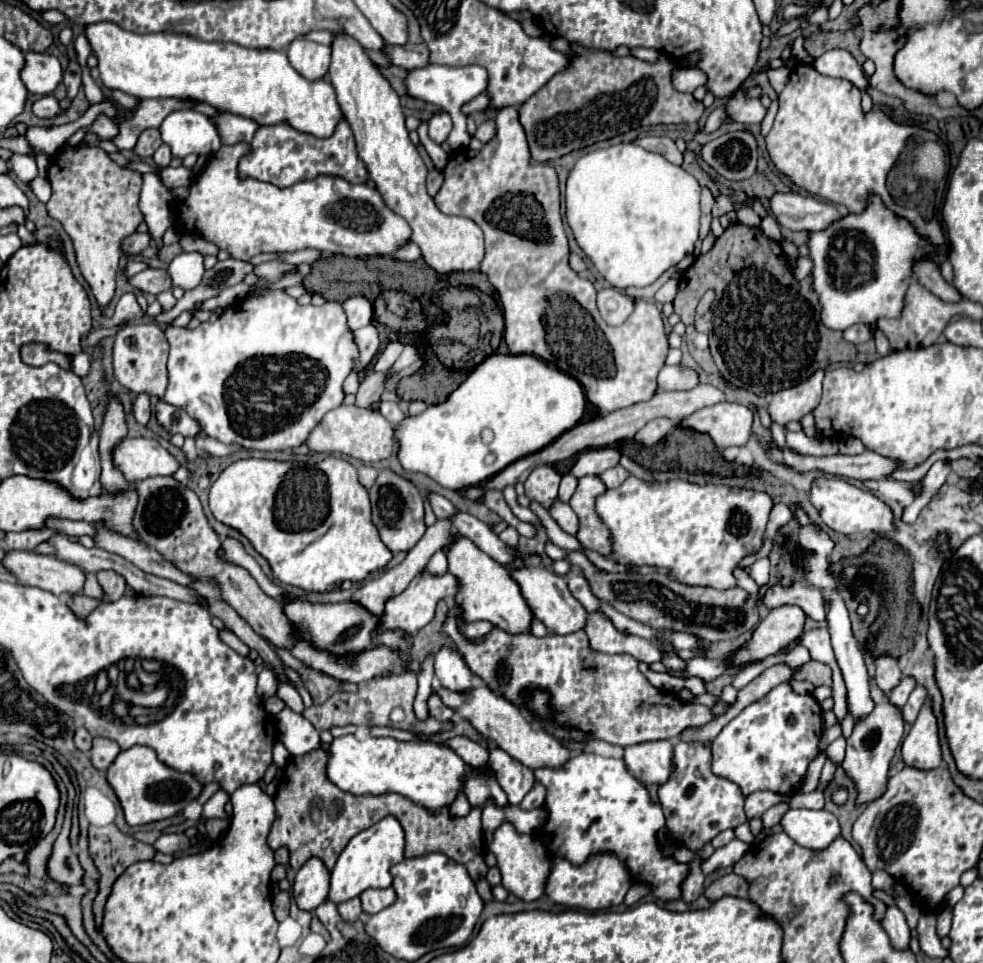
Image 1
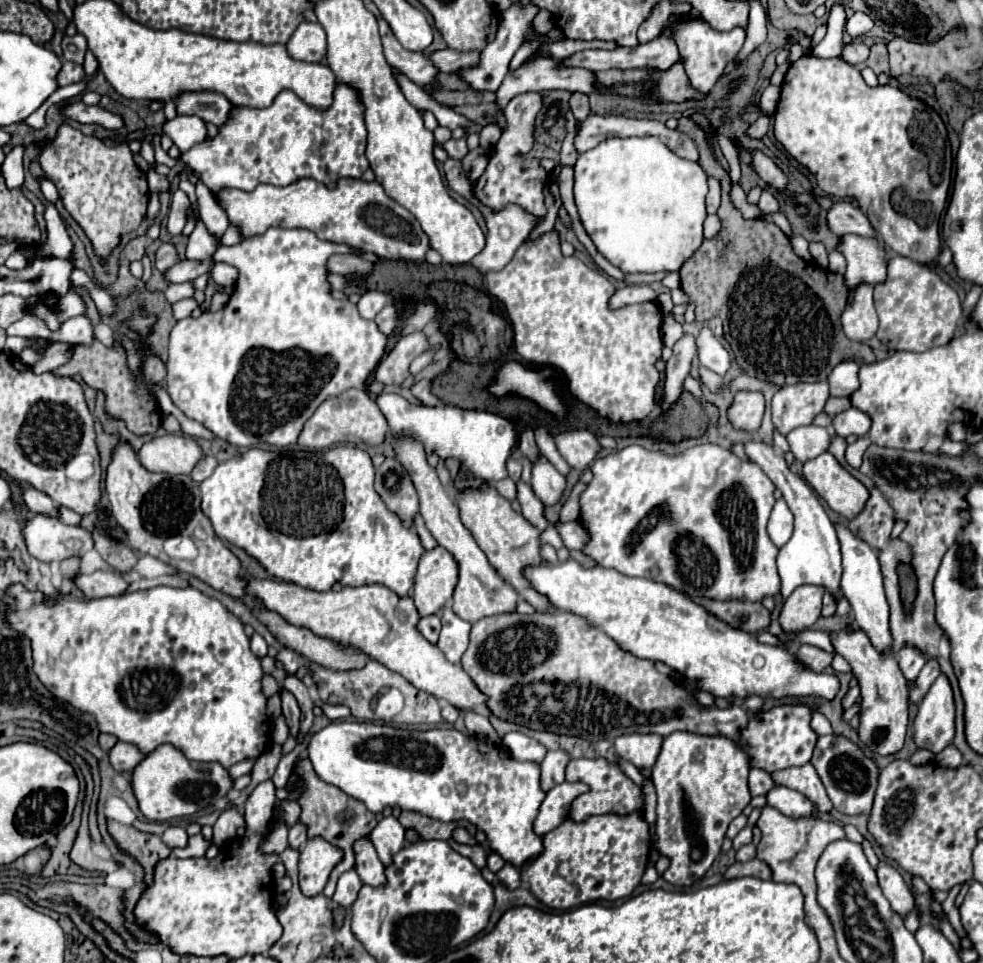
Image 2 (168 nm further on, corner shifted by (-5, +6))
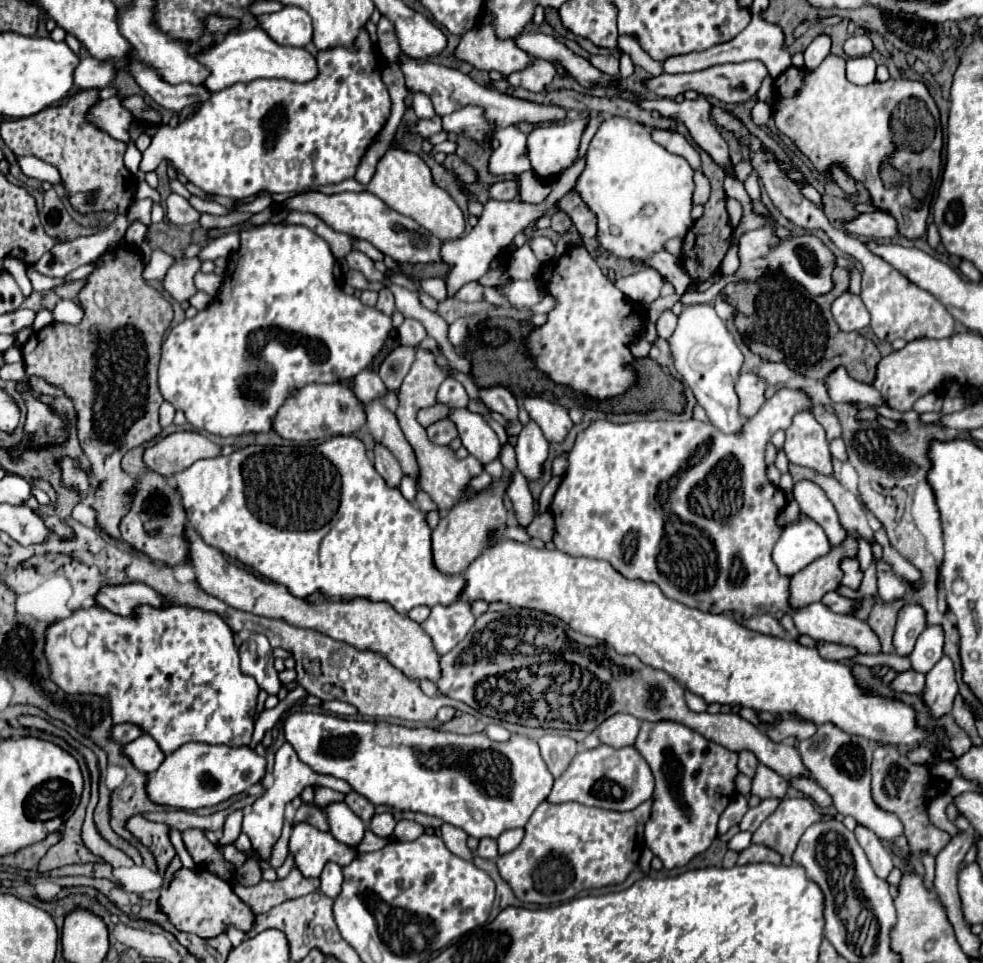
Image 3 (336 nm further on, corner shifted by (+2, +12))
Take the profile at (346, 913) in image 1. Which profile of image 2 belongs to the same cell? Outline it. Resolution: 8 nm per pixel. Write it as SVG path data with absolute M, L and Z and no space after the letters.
M348 870L340 876L338 886L336 886L336 894L334 900L344 908L350 910L350 906L354 904L354 898L358 898L358 890L362 888L362 880L358 878L356 870Z

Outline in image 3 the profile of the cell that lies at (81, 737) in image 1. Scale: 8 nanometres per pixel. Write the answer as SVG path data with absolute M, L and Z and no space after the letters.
M117 724L113 728L113 740L121 742L121 744L129 744L131 740L137 740L143 732L143 728L135 726L135 724Z

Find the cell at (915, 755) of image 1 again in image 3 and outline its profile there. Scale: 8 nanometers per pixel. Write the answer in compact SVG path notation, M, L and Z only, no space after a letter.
M943 656L929 672L927 672L927 684L923 690L923 700L931 708L933 716L943 716L951 712L953 698L957 694L957 680L955 680L955 668L949 656Z

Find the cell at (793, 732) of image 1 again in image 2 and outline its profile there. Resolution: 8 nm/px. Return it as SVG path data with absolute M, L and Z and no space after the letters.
M806 704L774 706L766 712L754 714L746 724L746 730L742 730L742 738L738 738L736 744L748 754L752 768L766 770L768 774L792 766L804 766L806 762L810 762L818 740L818 734L812 730L810 720L812 710Z

